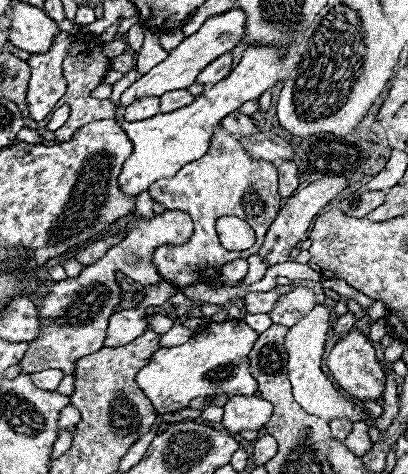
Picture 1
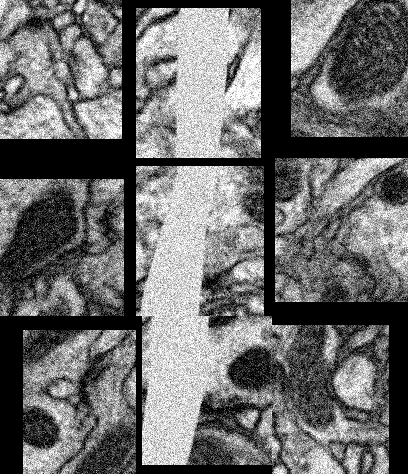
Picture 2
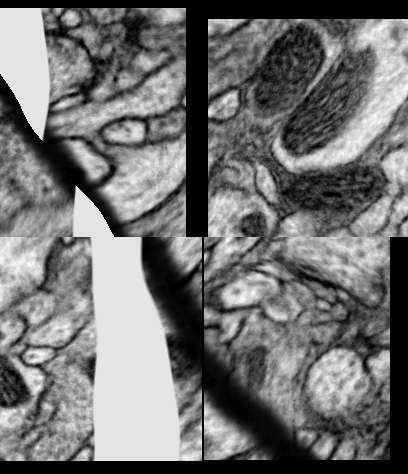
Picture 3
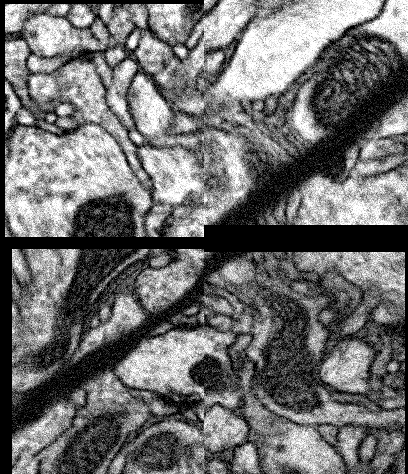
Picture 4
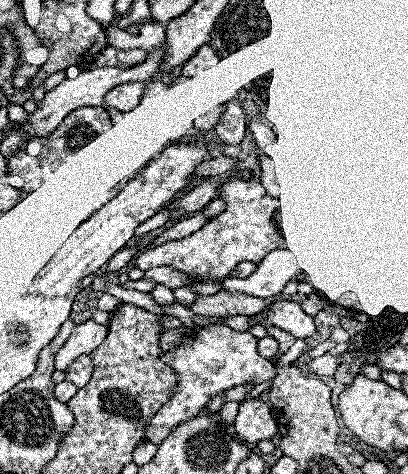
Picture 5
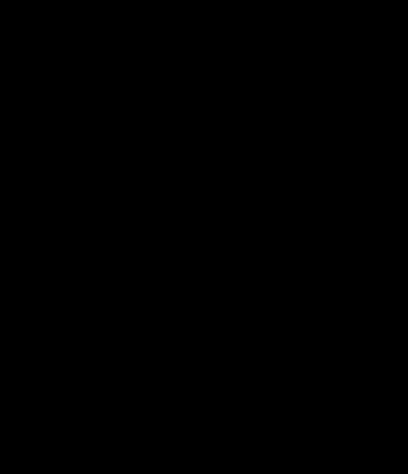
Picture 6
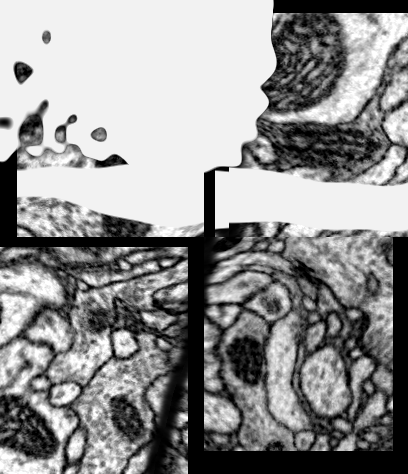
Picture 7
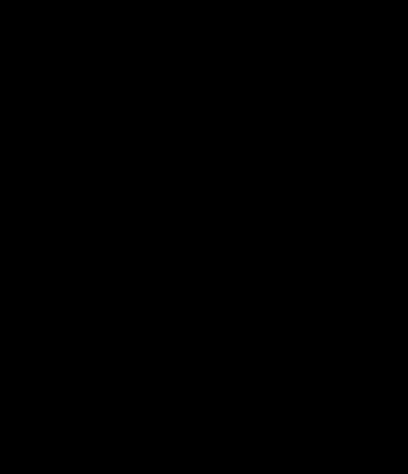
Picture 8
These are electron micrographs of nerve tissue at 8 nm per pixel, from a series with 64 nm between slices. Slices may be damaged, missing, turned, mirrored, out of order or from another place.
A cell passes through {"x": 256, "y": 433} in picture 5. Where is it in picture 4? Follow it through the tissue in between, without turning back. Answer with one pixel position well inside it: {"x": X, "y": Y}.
{"x": 219, "y": 429}

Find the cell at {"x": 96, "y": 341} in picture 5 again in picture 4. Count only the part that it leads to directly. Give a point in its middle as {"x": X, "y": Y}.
{"x": 70, "y": 204}

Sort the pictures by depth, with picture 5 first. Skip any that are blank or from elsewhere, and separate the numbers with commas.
5, 3, 7, 1, 2, 4

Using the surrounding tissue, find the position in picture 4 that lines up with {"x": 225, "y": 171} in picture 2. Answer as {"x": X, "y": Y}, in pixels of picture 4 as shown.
{"x": 237, "y": 173}

